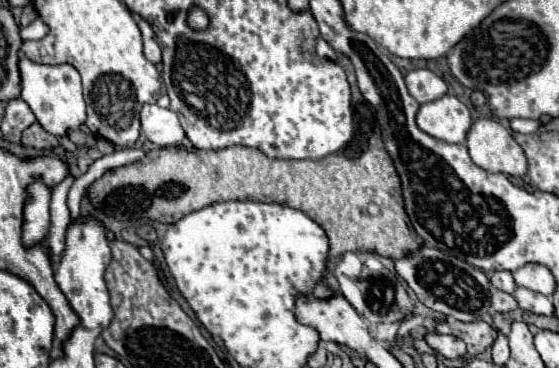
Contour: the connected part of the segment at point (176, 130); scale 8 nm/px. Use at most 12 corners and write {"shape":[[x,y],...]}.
{"shape":[[144,104],[144,136],[158,148],[180,146],[186,136],[178,114]]}

